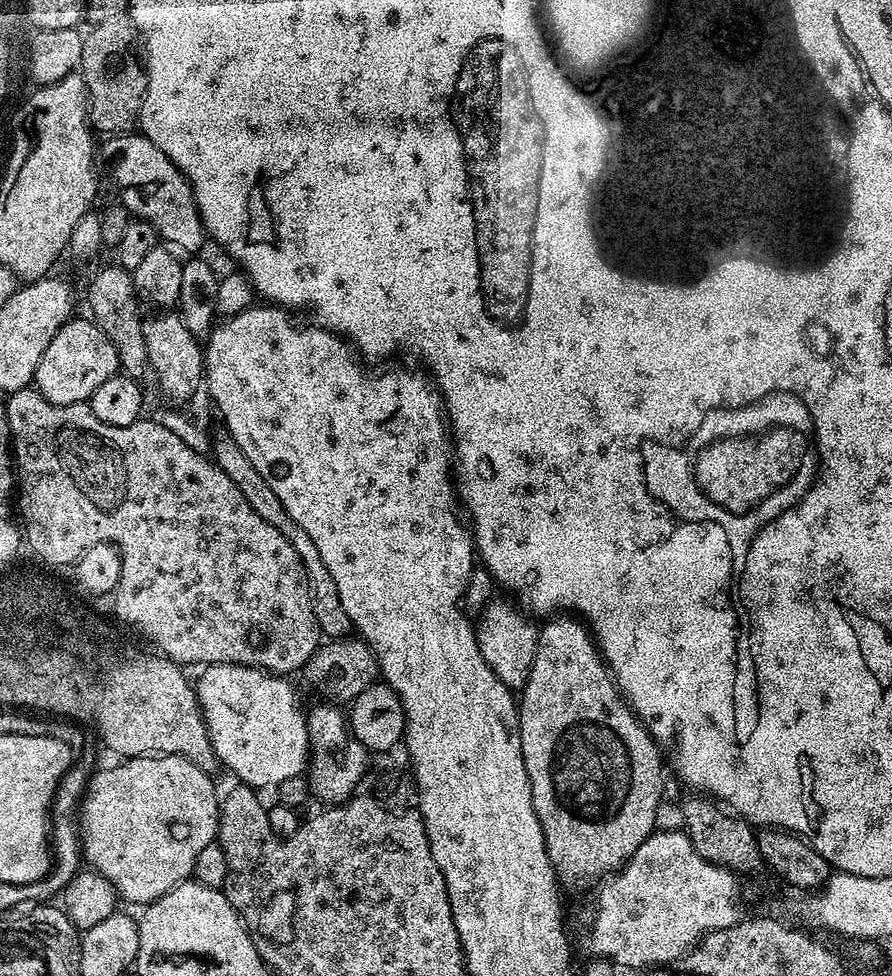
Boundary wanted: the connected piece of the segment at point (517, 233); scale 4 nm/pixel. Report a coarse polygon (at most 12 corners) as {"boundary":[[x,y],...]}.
{"boundary":[[482,40],[456,83],[488,315],[528,304],[544,153],[526,70]]}

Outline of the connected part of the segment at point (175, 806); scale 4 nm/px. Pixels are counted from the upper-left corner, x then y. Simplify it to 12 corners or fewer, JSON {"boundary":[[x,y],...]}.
{"boundary":[[185,756],[101,767],[82,856],[147,906],[216,840],[213,777]]}

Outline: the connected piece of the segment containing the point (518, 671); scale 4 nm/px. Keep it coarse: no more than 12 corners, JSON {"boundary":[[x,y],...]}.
{"boundary":[[511,599],[474,624],[478,650],[507,688],[522,690],[540,628]]}

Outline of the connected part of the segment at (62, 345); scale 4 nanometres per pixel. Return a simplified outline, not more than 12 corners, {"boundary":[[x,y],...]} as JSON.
{"boundary":[[96,321],[62,325],[34,387],[83,404],[117,375],[116,347]]}

